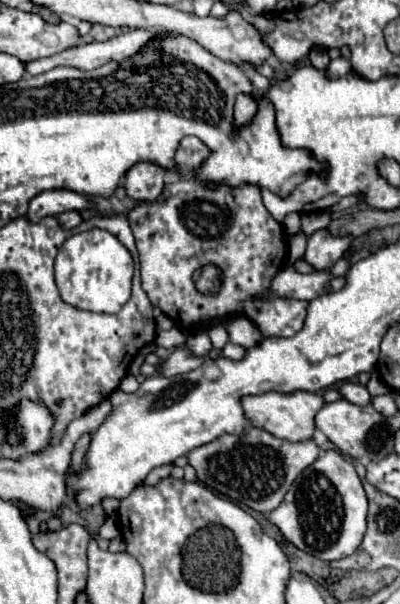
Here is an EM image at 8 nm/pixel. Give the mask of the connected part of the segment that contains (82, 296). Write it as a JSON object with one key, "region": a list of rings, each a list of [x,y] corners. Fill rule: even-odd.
{"region":[[[94,228],[70,236],[56,256],[56,284],[70,306],[90,312],[118,312],[130,298],[134,262],[130,252],[110,232]]]}

